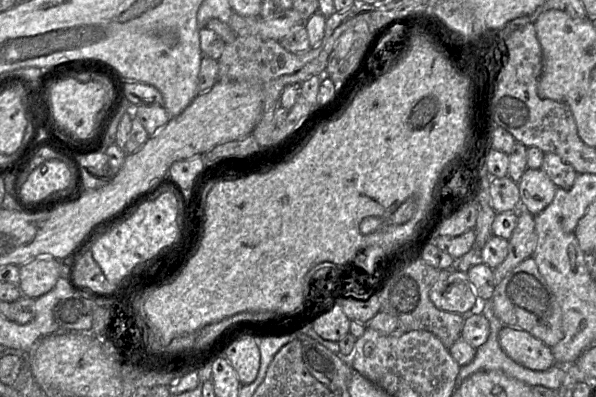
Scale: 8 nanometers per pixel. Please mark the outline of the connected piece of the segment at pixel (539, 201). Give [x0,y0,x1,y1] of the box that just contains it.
[518,168,557,216]

